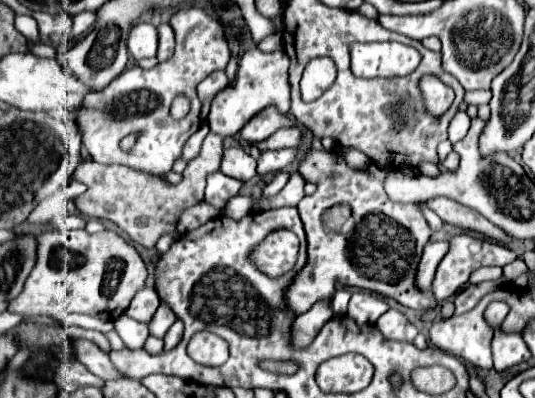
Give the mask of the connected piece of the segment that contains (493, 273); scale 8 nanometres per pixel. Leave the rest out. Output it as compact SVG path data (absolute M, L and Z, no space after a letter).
M478 268L470 276L470 284L478 284L482 280L498 280L502 276L502 268Z

